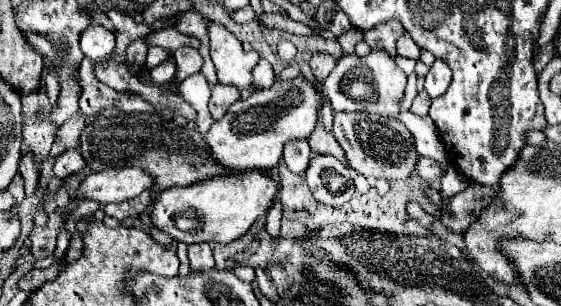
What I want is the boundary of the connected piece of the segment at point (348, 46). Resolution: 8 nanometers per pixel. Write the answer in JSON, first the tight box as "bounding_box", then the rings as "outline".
{"bounding_box":[337,28,363,56],"outline":[[[351,28],[346,34],[343,34],[337,40],[342,46],[343,55],[345,56],[355,52],[356,43],[363,40],[363,33],[358,29]]]}

